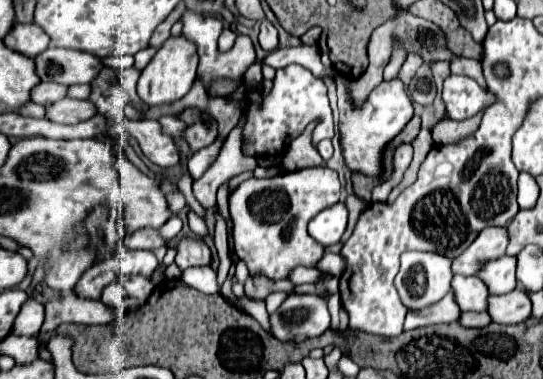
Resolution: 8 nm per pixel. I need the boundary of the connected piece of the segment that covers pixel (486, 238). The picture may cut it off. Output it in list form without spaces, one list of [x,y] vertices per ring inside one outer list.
[[[491,226],[485,228],[477,240],[459,256],[453,260],[453,272],[455,274],[477,274],[477,266],[487,260],[497,260],[505,256],[509,244],[509,234],[505,226]]]

